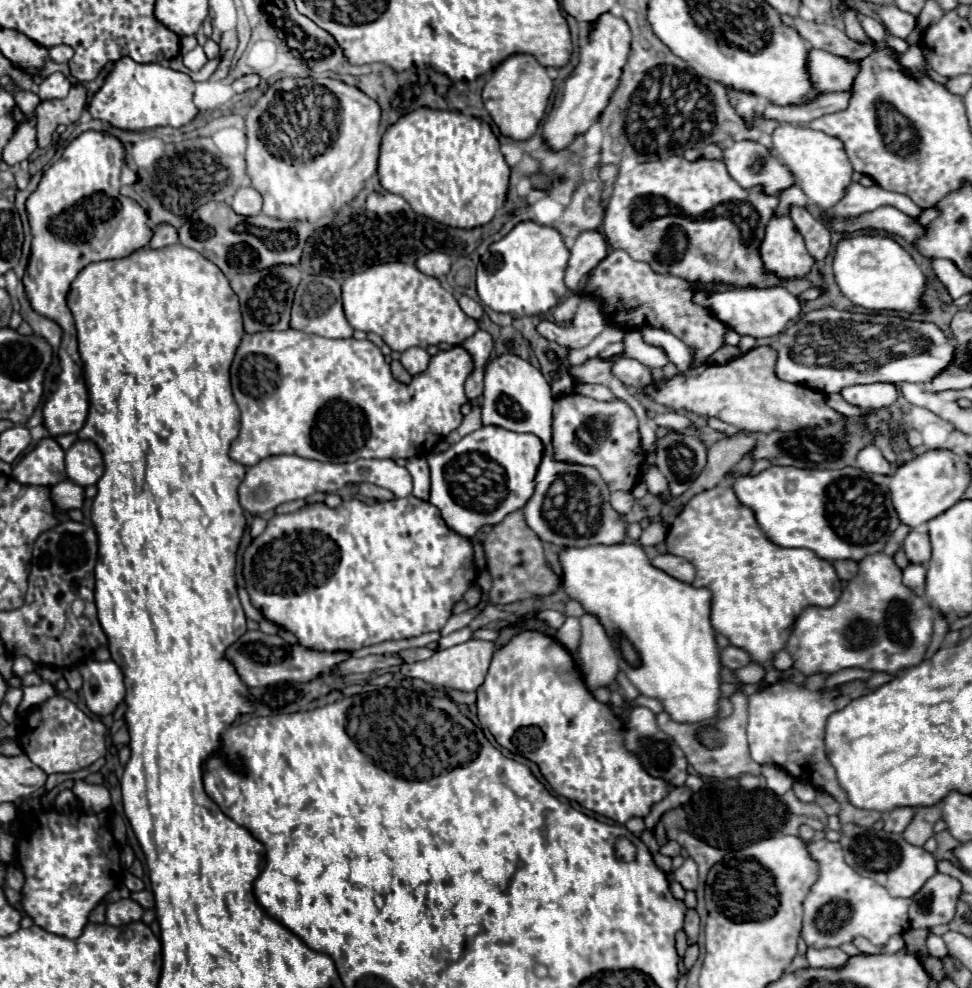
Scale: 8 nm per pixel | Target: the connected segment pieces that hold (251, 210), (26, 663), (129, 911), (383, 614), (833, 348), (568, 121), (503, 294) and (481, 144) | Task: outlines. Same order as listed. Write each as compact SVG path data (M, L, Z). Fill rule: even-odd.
M240 188L236 194L234 194L234 202L232 202L232 208L236 214L240 216L256 216L260 214L262 210L262 196L260 192L256 192L254 188Z
M16 656L12 670L14 670L14 674L24 676L24 674L28 674L28 672L34 670L34 664L32 664L32 660L28 660L26 656Z
M124 898L124 900L118 900L114 904L108 904L106 908L106 924L112 924L112 926L124 926L124 924L130 924L130 922L136 922L140 920L144 914L142 906L130 898Z
M406 496L406 498L392 498L386 502L374 502L366 504L358 498L342 502L338 508L328 508L326 504L306 504L304 508L292 512L292 514L280 514L272 516L268 520L266 530L252 540L252 544L244 550L242 556L242 574L244 574L244 588L250 596L250 602L264 614L266 620L274 622L280 628L286 628L292 632L298 642L306 648L312 650L322 650L322 652L354 652L364 646L374 646L386 640L402 640L402 638L414 638L426 632L438 632L444 628L446 620L452 616L452 608L458 600L462 600L464 592L476 582L478 578L478 568L474 564L474 548L472 542L456 532L452 532L436 506L432 506L426 500L420 500L416 496Z
M822 308L808 312L798 324L790 326L776 340L778 362L776 374L780 380L788 380L794 384L804 384L826 394L840 392L852 384L874 384L874 382L930 382L954 360L954 344L946 334L932 322L920 322L910 318L900 318L896 314L852 314L840 312L836 308ZM858 364L866 364L868 370L860 372Z
M614 14L600 16L600 20L588 28L586 40L580 42L580 62L572 70L572 74L560 84L552 110L542 124L544 144L550 150L568 148L576 140L576 136L586 134L588 128L598 120L620 82L622 68L630 52L630 40L632 36L628 24L624 24L624 20L616 18Z
M536 222L516 224L502 240L490 246L488 262L480 262L476 270L476 290L482 304L496 312L536 316L554 308L566 296L564 270L570 252L562 242L558 230L540 226Z
M416 108L400 116L382 136L378 176L382 188L408 200L416 214L452 228L476 228L488 224L496 210L504 206L510 168L500 152L498 138L486 122L450 110Z

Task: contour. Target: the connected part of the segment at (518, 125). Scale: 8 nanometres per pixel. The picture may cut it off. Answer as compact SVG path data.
M512 54L492 72L492 78L482 90L482 100L504 136L514 140L528 140L544 116L550 94L552 78L546 74L546 68L540 66L530 54Z

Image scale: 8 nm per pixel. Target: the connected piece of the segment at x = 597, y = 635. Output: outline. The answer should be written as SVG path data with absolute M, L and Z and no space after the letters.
M584 614L580 618L582 638L578 646L580 670L584 674L588 690L610 686L618 674L618 656L612 650L612 644L596 620L596 616Z

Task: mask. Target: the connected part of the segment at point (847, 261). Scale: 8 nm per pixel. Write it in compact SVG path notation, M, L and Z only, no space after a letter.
M854 234L842 238L834 248L834 278L842 294L866 310L924 312L918 304L924 292L924 274L914 258L890 236Z

